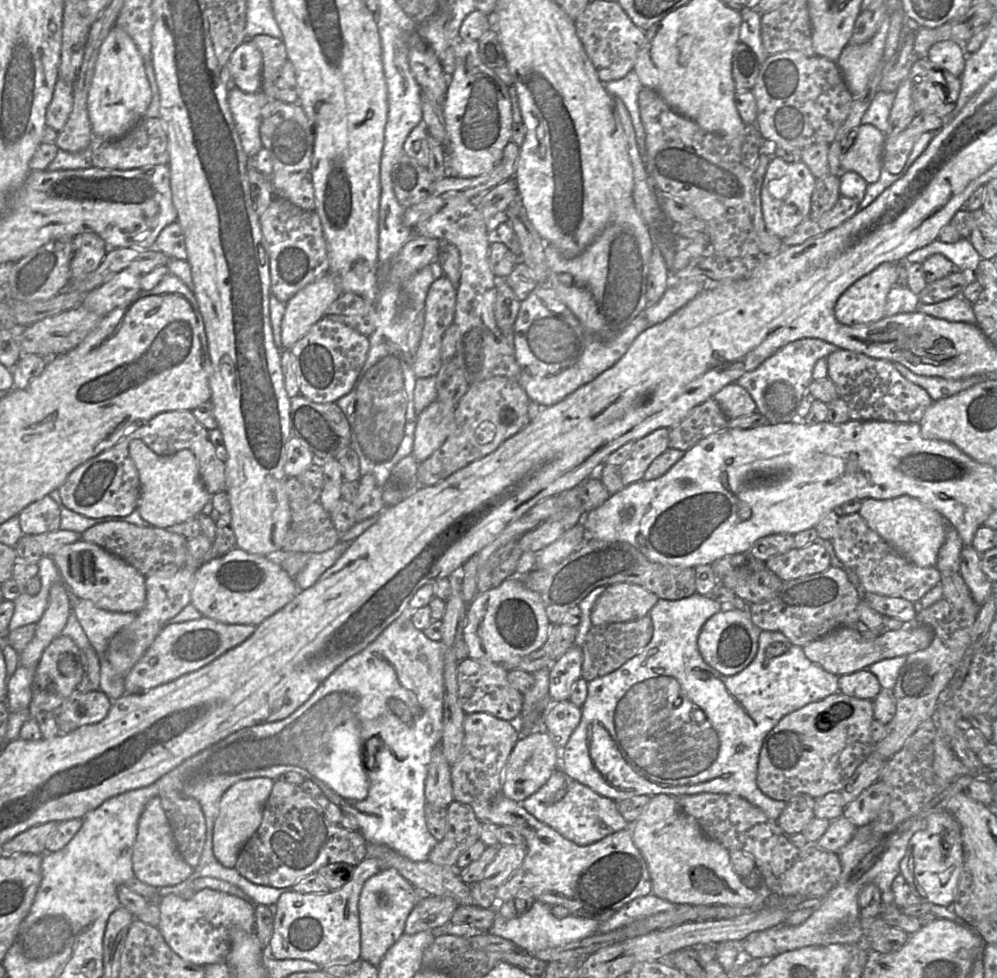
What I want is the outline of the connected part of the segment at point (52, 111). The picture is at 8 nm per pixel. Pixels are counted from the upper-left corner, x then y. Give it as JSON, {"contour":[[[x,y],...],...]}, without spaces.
{"contour":[[[59,78],[54,87],[52,100],[46,110],[46,126],[60,132],[68,120],[72,107],[73,83]]]}

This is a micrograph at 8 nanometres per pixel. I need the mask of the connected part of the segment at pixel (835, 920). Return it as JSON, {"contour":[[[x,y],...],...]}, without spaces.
{"contour":[[[926,820],[916,821],[912,826],[903,831],[894,831],[885,838],[875,838],[870,825],[857,827],[851,840],[839,852],[841,874],[837,884],[827,893],[821,906],[815,910],[806,921],[799,926],[779,924],[761,932],[749,934],[742,942],[744,952],[752,958],[773,958],[781,953],[792,951],[806,946],[824,946],[829,944],[842,944],[851,946],[861,939],[861,932],[857,926],[859,920],[858,894],[866,884],[874,884],[882,892],[891,888],[892,882],[900,874],[900,862],[906,854],[909,840],[915,832],[925,828]]]}

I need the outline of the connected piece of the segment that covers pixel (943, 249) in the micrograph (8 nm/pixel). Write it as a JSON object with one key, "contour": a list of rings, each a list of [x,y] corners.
{"contour":[[[961,238],[959,241],[953,243],[934,240],[925,247],[908,254],[905,259],[910,263],[922,263],[927,257],[935,253],[947,257],[955,265],[955,270],[959,271],[974,271],[981,260],[981,256],[968,238]]]}

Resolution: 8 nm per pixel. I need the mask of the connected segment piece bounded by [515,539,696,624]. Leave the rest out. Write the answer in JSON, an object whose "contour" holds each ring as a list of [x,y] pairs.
{"contour":[[[587,539],[581,547],[557,564],[534,567],[525,575],[515,575],[530,590],[537,592],[543,601],[547,618],[551,624],[559,624],[563,615],[577,606],[597,587],[617,583],[635,584],[655,594],[659,599],[680,600],[696,593],[695,570],[688,567],[670,566],[649,561],[638,549],[626,542]]]}

